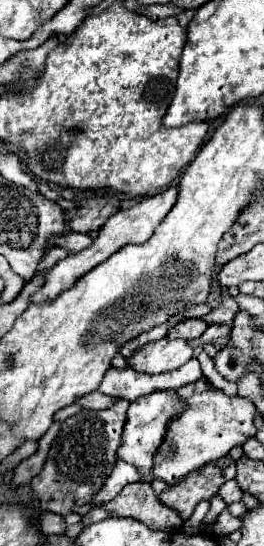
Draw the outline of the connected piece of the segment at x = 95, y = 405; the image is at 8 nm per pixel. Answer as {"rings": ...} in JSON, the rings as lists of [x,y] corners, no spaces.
{"rings":[[[93,391],[93,393],[89,393],[89,397],[81,397],[81,401],[77,401],[77,403],[81,403],[83,407],[89,407],[89,409],[109,409],[115,403],[115,399],[101,391]]]}

